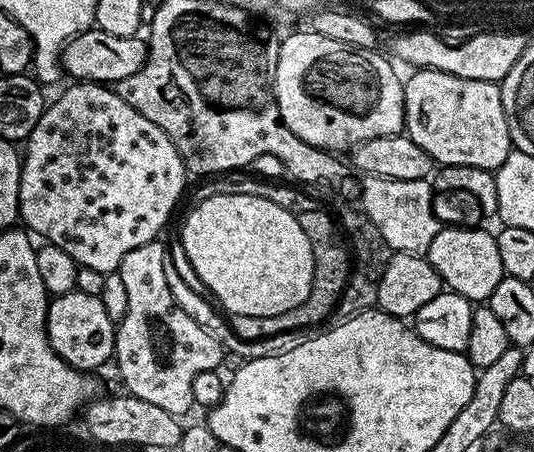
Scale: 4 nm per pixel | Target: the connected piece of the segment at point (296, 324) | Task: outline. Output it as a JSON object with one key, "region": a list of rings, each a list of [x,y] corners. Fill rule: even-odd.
{"region":[[[321,206],[315,210],[296,213],[299,226],[303,226],[303,234],[307,234],[313,247],[313,289],[309,300],[300,304],[295,310],[287,310],[287,314],[275,314],[274,316],[230,315],[229,324],[239,339],[261,340],[264,336],[277,336],[280,332],[293,332],[296,328],[309,328],[312,324],[319,323],[328,312],[330,315],[330,305],[328,308],[327,305],[321,303],[325,300],[325,292],[334,291],[333,293],[339,294],[344,290],[351,275],[351,252],[343,243],[342,237],[338,235],[338,221],[330,213],[329,216]]]}

